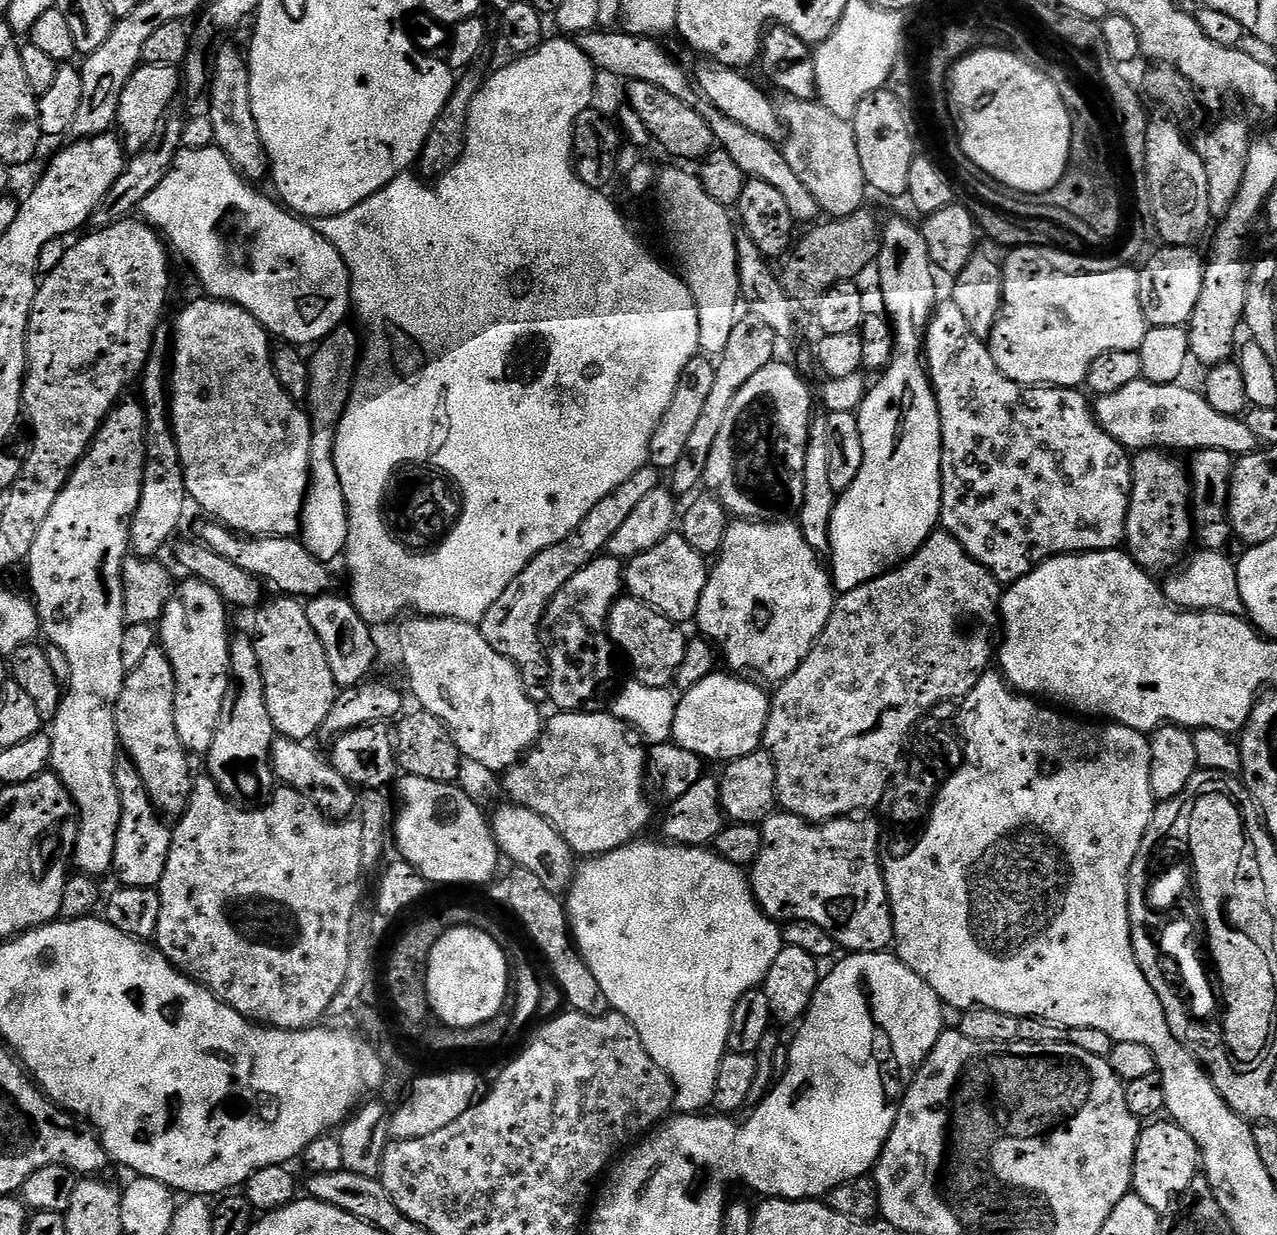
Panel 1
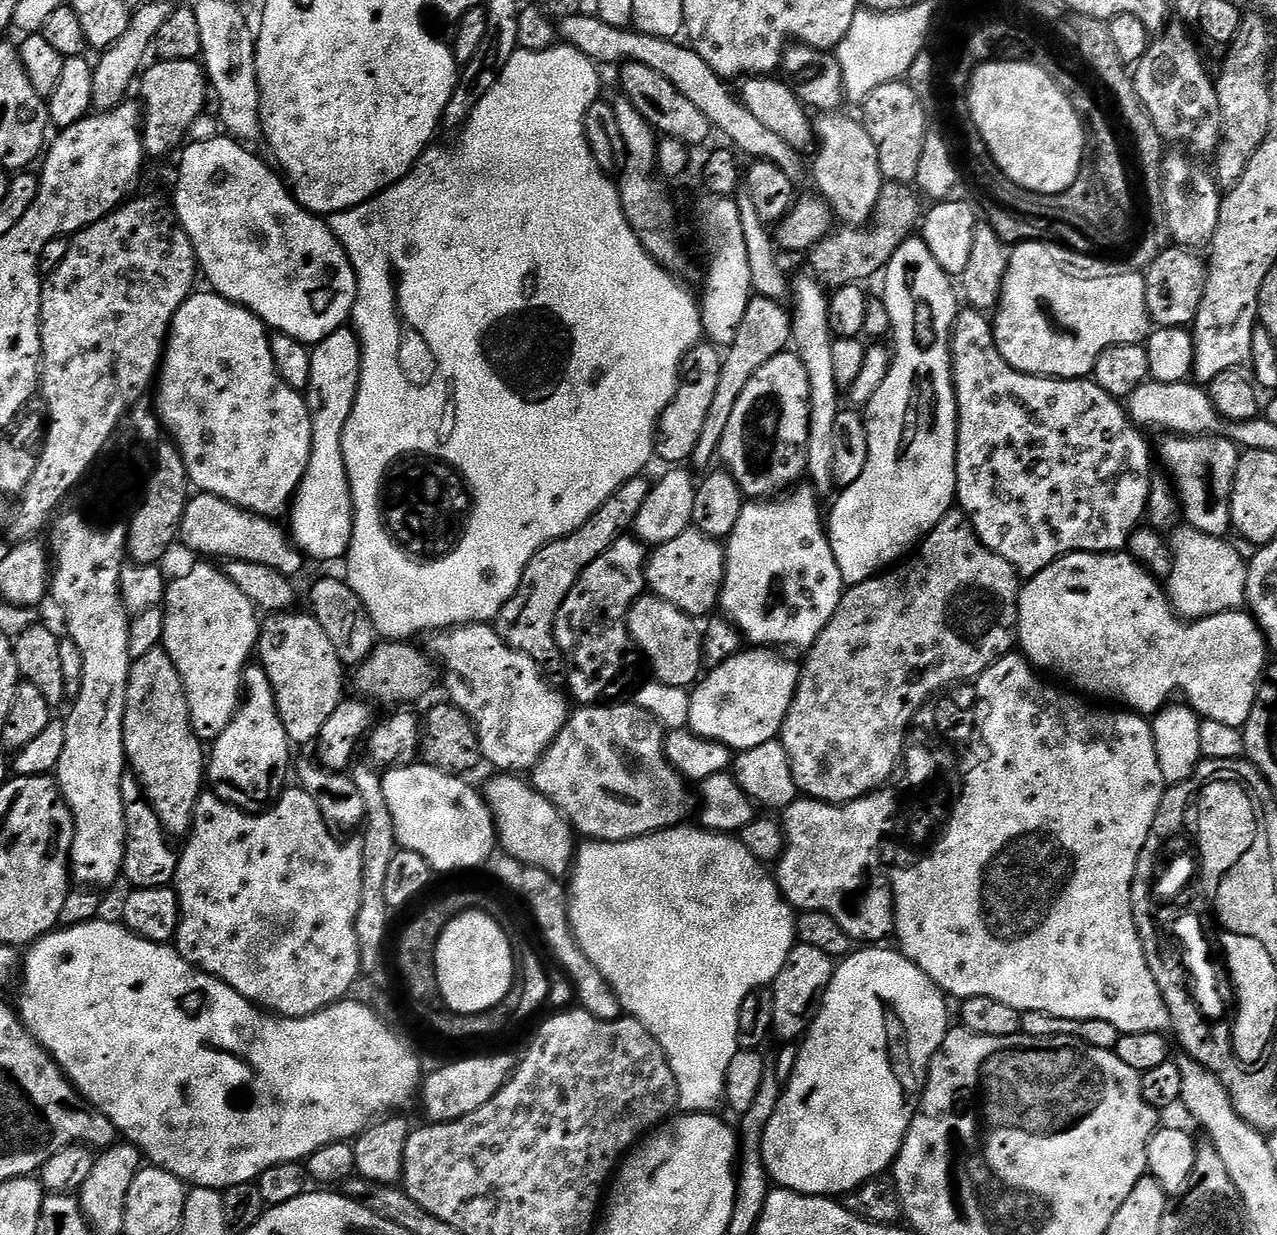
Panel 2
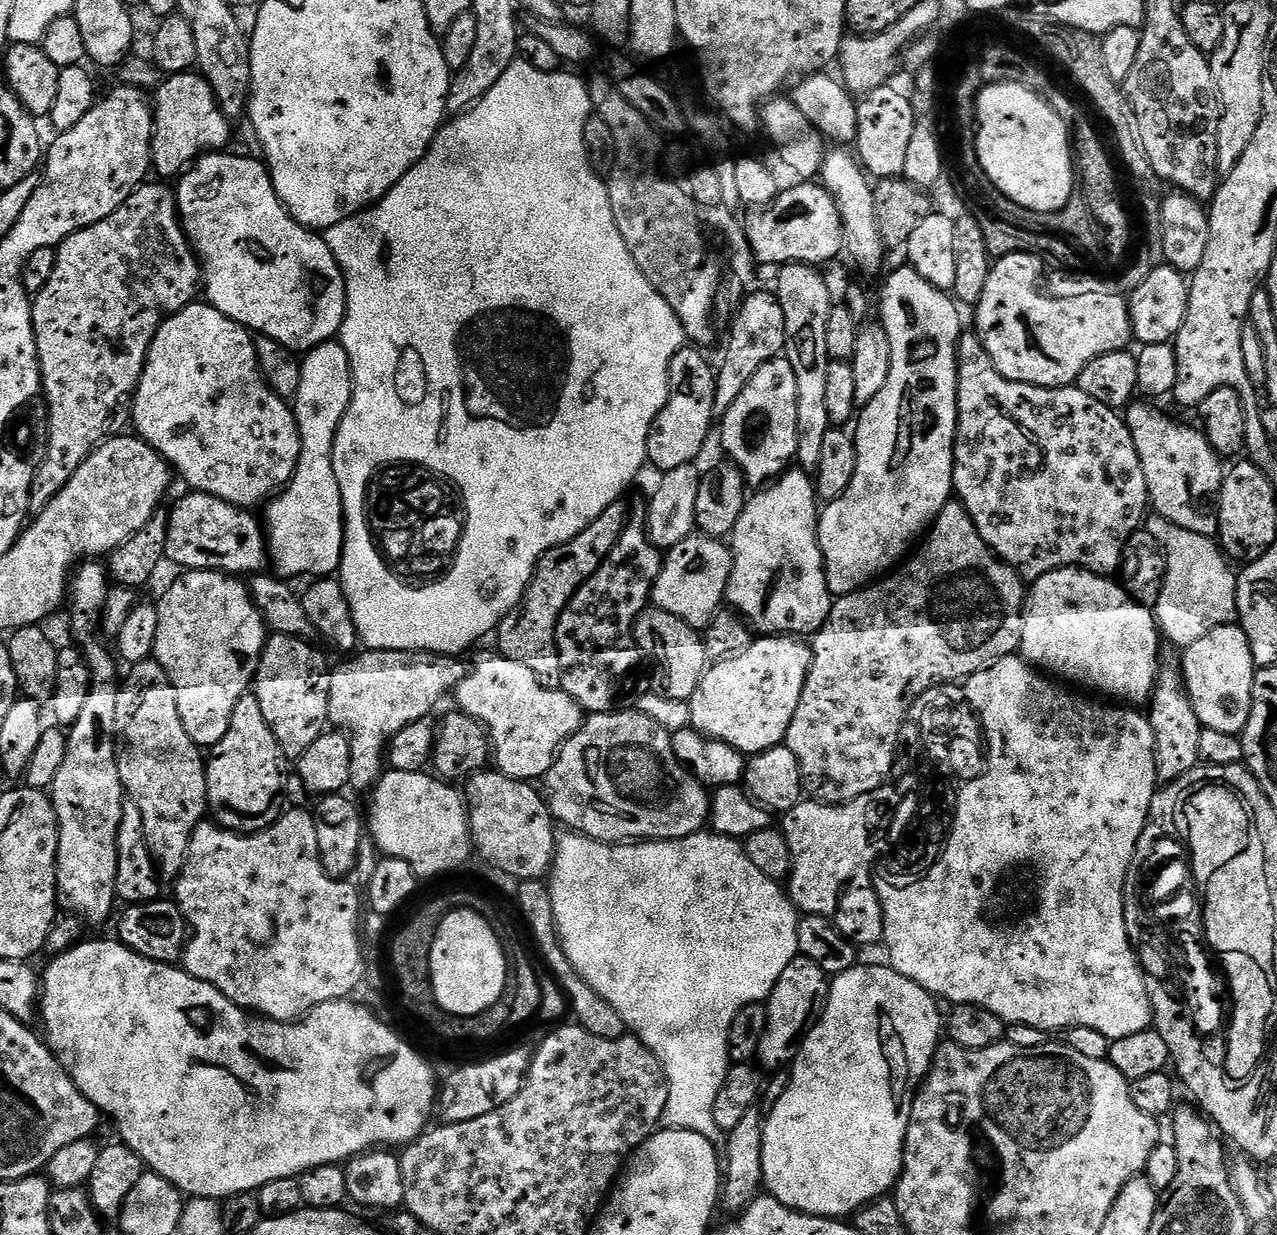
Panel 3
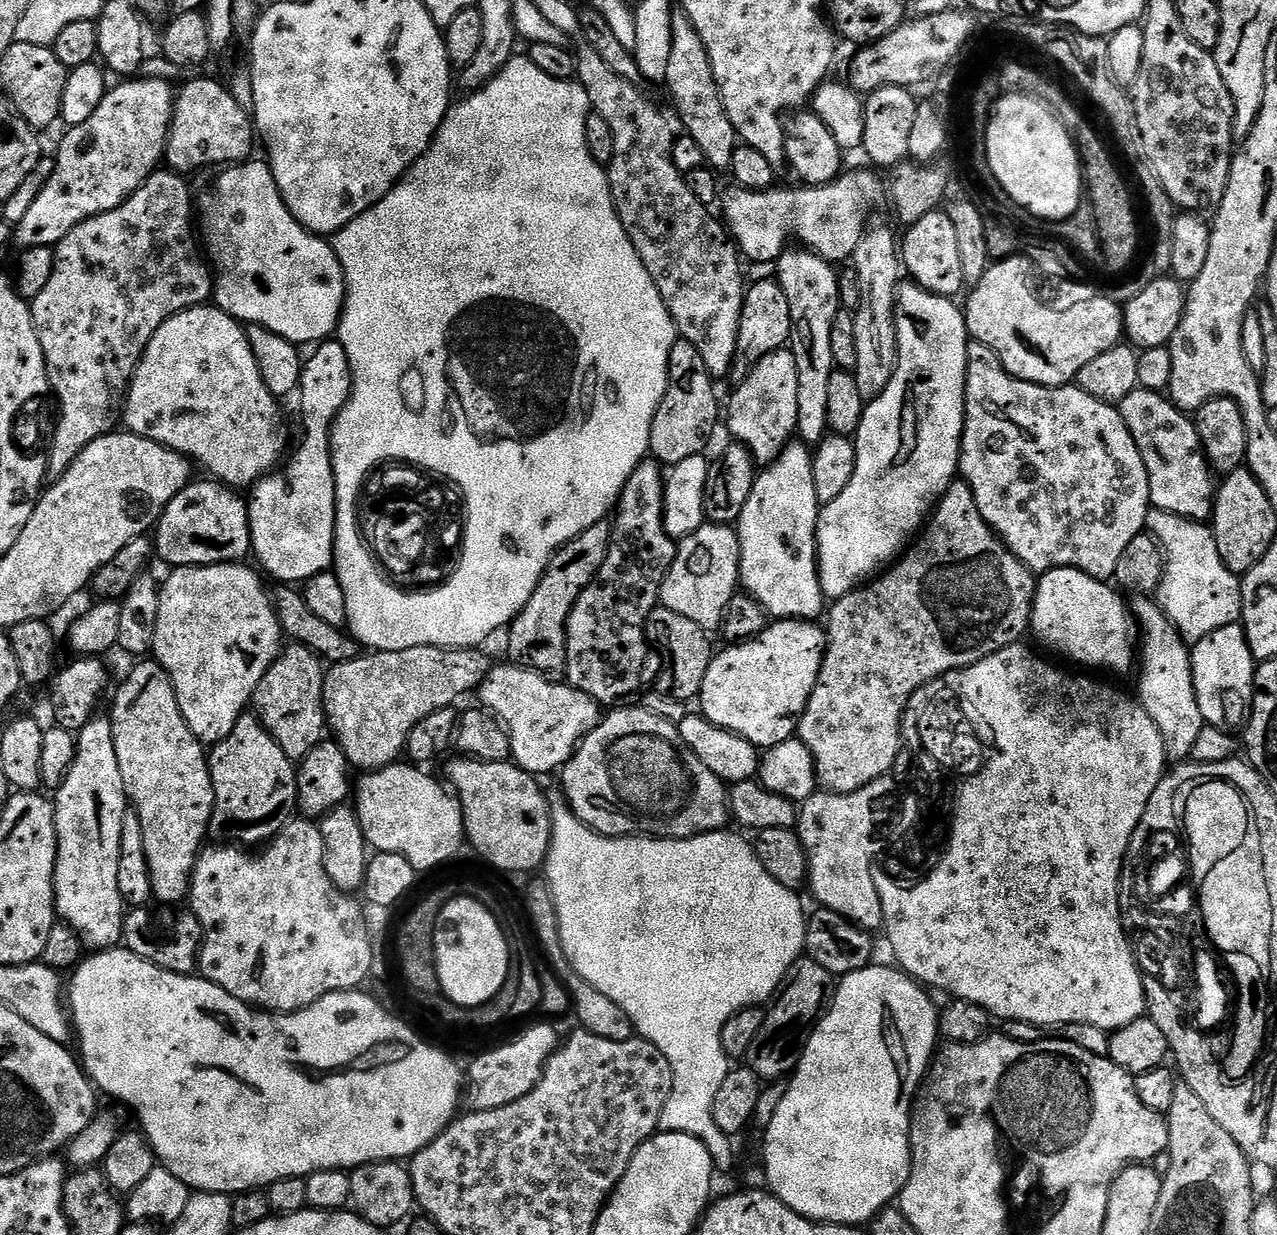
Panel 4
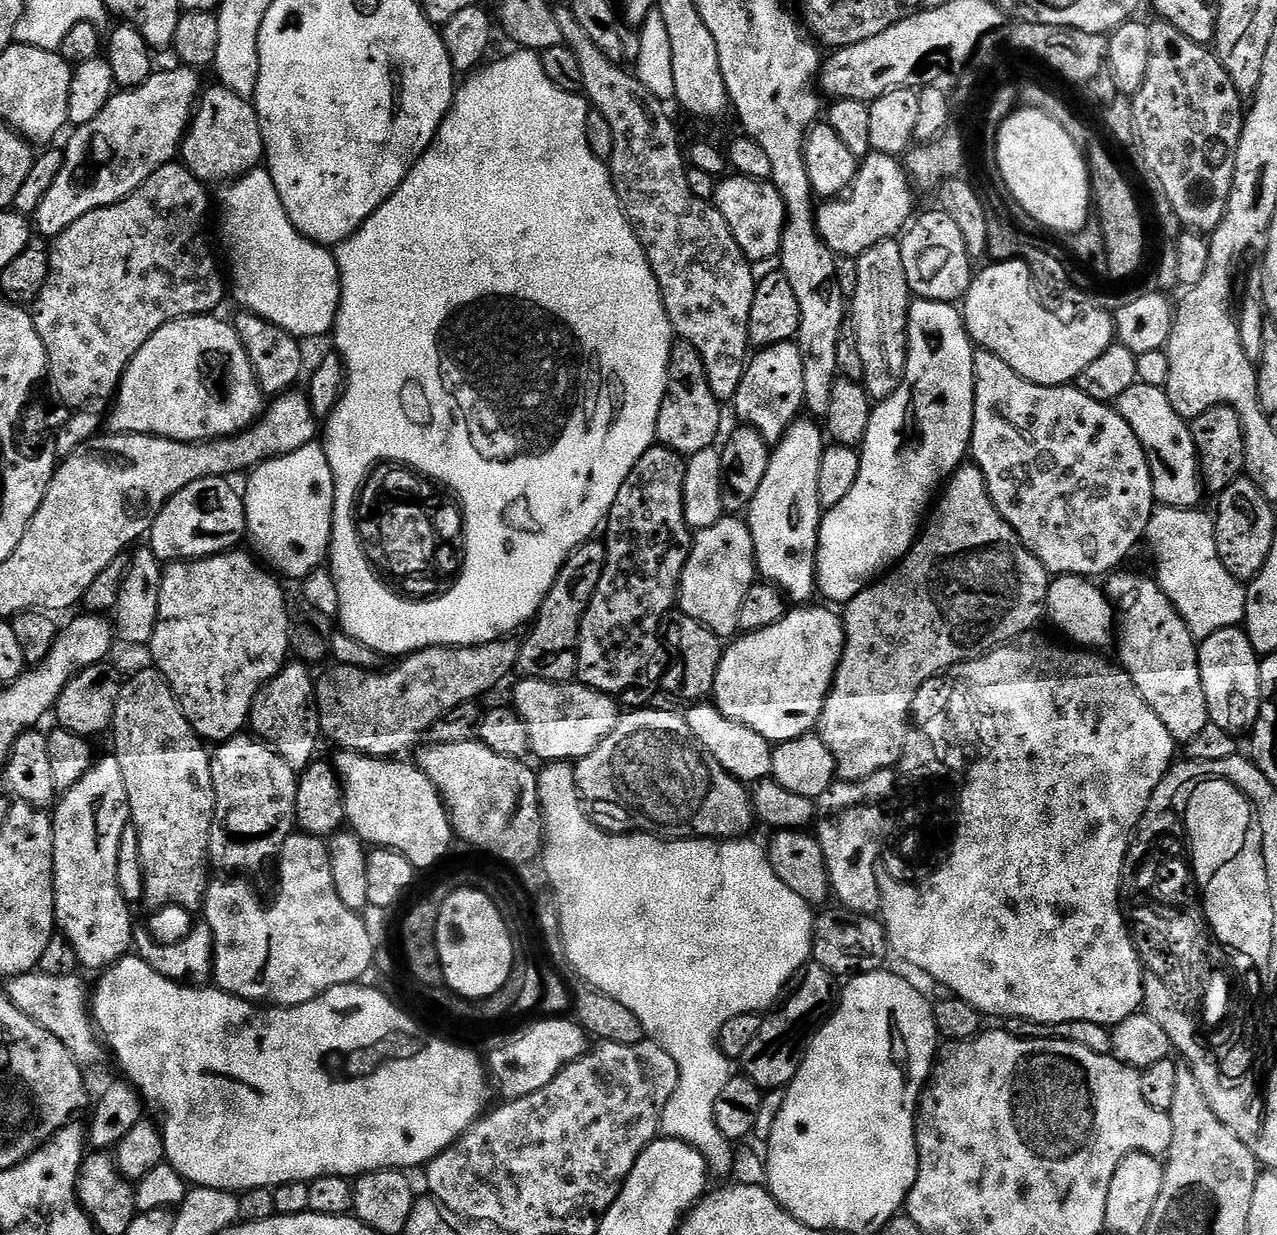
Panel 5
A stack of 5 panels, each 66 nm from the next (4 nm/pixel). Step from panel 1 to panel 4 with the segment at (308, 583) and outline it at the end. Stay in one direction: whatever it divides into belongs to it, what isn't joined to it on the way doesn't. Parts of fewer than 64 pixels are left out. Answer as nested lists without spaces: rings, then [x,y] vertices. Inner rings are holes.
[[[211,479],[189,482],[166,506],[156,521],[154,529],[154,552],[172,568],[198,568],[202,564],[234,564],[249,559],[252,550],[252,535],[248,521],[248,505],[239,500],[233,489]]]

